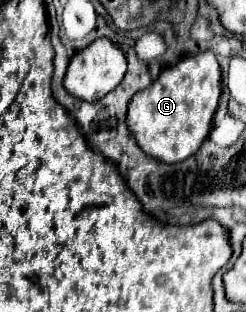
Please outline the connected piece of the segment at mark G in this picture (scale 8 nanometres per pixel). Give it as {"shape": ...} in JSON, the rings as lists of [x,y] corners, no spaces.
{"shape":[[[200,51],[196,55],[188,55],[180,59],[176,65],[166,67],[148,89],[142,89],[140,93],[132,97],[128,105],[128,129],[132,137],[136,139],[138,147],[150,157],[164,161],[164,163],[184,161],[186,157],[196,153],[196,149],[200,149],[200,145],[208,137],[220,93],[222,93],[222,77],[220,77],[216,55],[212,51]]]}

